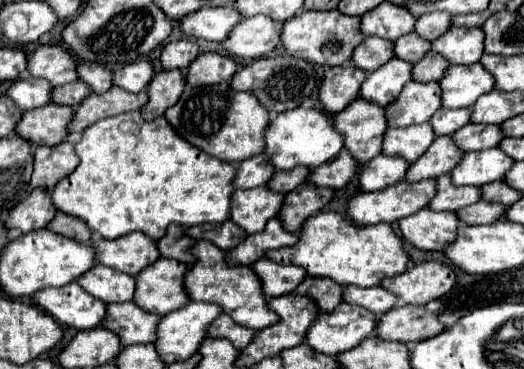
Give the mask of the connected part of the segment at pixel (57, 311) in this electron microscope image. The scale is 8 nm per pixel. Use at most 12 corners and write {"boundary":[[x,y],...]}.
{"boundary":[[44,288],[32,302],[62,326],[96,328],[106,304],[82,290]]}

